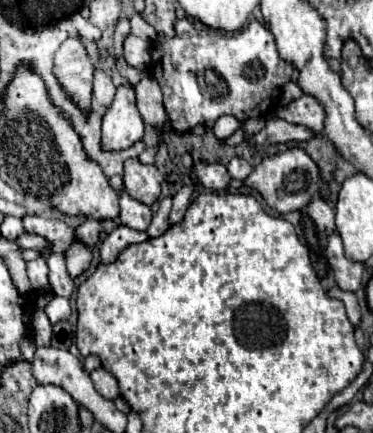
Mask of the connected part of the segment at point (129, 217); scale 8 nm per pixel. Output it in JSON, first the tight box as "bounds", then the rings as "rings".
{"bounds":[119,192,153,232],"rings":[[[121,192],[119,198],[121,198],[121,216],[119,216],[121,224],[129,226],[133,230],[139,230],[139,232],[147,230],[147,226],[151,224],[151,218],[153,218],[153,210],[149,206],[129,198],[125,192]]]}

